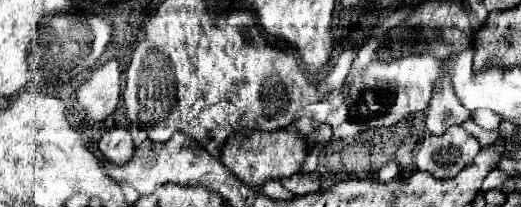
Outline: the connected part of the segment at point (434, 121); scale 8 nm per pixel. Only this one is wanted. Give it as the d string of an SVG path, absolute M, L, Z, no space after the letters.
M450 74L442 76L436 80L436 86L432 90L432 100L428 108L428 118L426 126L430 134L442 134L446 132L452 124L462 124L470 118L472 114L460 104Z

